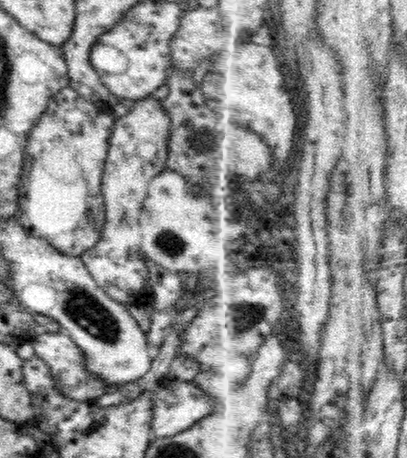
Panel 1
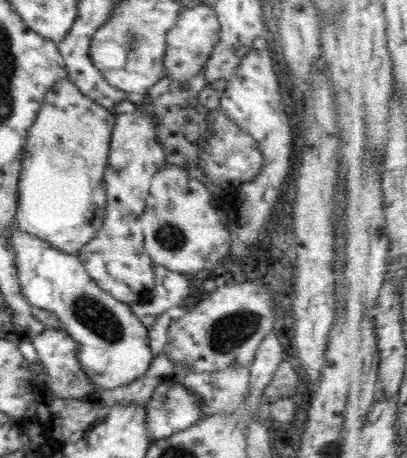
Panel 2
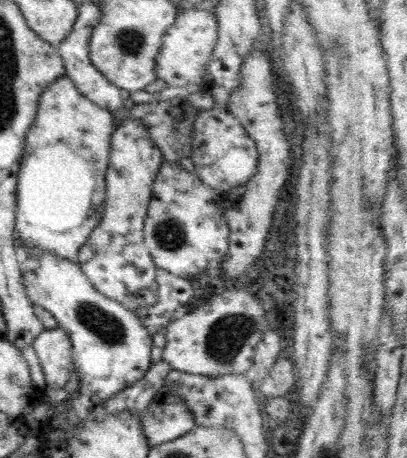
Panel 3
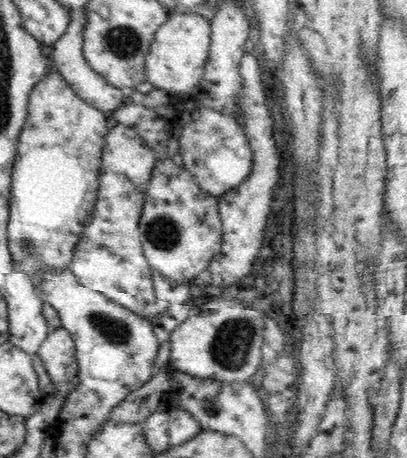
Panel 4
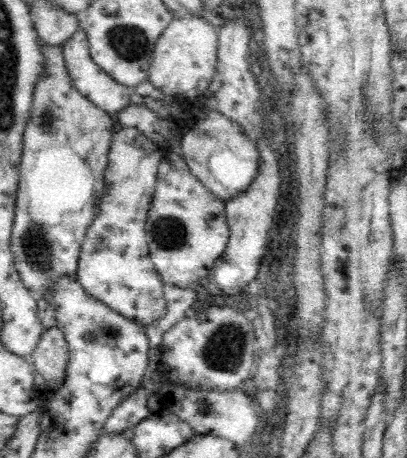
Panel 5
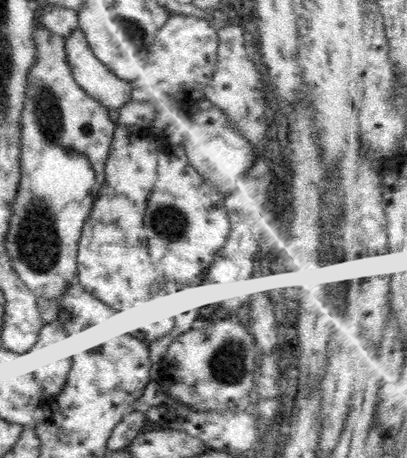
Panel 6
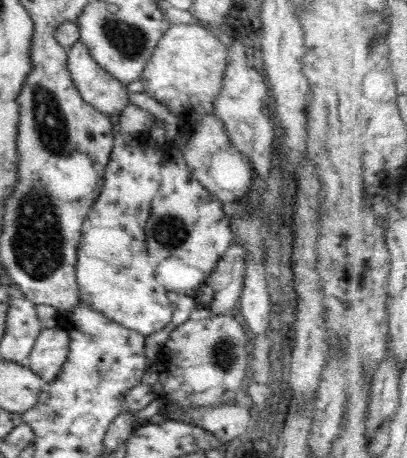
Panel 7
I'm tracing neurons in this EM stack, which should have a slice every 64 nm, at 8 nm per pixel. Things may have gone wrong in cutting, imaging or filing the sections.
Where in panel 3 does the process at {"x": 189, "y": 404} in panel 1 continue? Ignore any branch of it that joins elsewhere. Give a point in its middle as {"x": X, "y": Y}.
{"x": 166, "y": 418}

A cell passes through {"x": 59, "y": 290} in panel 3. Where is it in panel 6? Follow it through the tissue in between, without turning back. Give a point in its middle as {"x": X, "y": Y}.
{"x": 111, "y": 368}

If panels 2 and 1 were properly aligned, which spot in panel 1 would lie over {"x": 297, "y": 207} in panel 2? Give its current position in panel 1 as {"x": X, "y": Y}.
{"x": 298, "y": 203}

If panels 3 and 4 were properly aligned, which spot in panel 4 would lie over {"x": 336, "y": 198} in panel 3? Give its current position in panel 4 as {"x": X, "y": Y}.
{"x": 330, "y": 198}

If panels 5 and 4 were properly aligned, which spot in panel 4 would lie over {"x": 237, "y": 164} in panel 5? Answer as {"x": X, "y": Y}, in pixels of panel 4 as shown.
{"x": 231, "y": 164}

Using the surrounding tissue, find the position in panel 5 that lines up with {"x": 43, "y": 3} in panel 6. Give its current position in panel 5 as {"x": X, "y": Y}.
{"x": 44, "y": 14}

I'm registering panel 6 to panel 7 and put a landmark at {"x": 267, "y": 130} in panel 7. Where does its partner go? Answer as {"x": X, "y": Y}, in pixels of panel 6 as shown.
{"x": 263, "y": 118}

